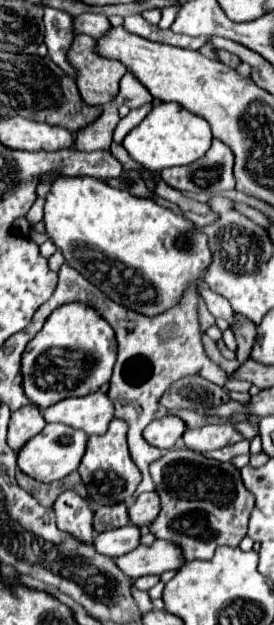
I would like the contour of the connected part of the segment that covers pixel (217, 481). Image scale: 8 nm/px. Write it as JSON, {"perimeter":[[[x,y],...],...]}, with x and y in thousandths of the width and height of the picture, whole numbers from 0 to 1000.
{"perimeter":[[[624,718],[544,744],[544,757],[588,798],[588,821],[544,846],[573,862],[661,872],[675,898],[770,894],[799,872],[865,875],[894,859],[931,798],[894,782],[865,747],[755,734],[719,722]]]}

